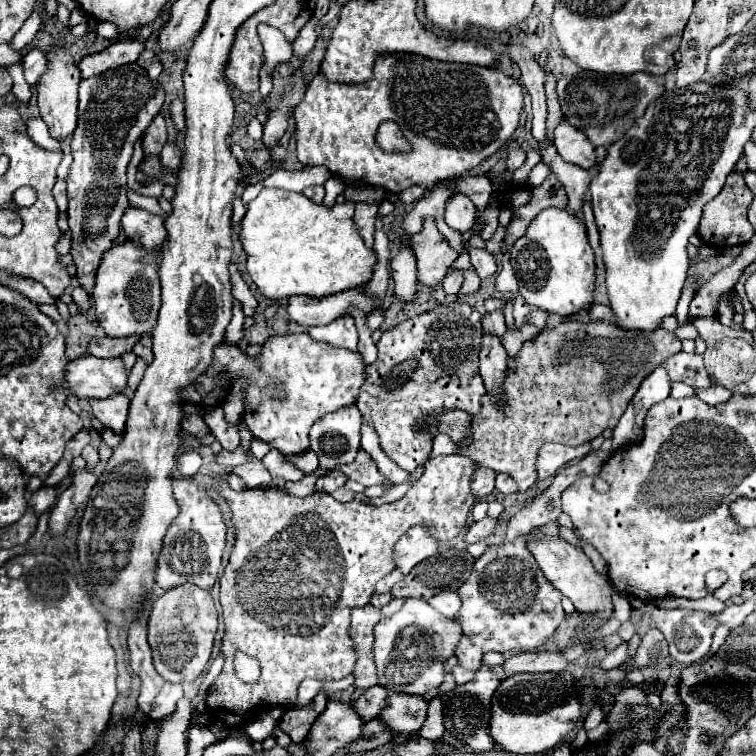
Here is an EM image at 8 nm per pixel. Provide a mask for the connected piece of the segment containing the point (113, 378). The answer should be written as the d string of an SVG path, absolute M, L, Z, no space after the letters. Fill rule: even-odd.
M91 354L67 362L65 388L77 398L109 398L127 386L121 358L95 358Z

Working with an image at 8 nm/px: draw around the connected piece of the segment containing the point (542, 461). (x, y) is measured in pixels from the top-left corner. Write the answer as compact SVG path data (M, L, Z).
M547 444L539 450L539 458L537 458L537 472L539 472L539 480L547 480L549 476L557 474L567 462L575 460L575 458L583 458L591 452L589 444L571 448L571 446L563 446L563 444Z

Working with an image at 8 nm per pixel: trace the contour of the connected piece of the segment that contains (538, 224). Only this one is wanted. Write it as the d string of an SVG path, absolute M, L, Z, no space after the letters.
M543 210L527 228L525 236L521 236L511 252L511 266L519 282L519 294L525 298L525 302L533 308L559 314L563 318L569 318L577 312L587 312L595 304L595 256L593 248L589 246L585 226L577 214L569 214L567 210Z

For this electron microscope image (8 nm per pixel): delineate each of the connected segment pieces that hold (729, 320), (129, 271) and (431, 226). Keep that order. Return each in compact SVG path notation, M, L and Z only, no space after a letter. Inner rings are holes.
M731 292L723 294L719 304L717 304L717 320L723 324L723 326L733 326L733 304L731 304Z
M123 242L103 256L95 278L93 306L97 322L109 338L125 338L153 330L161 306L157 262L159 254L143 254L143 250L139 250L133 242Z
M427 218L423 230L413 236L413 252L417 256L419 282L425 286L439 284L459 258L459 252L441 236L433 218Z

